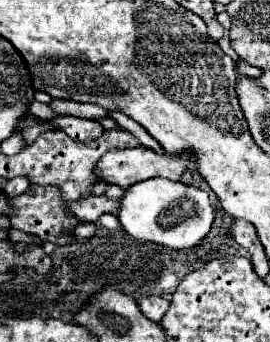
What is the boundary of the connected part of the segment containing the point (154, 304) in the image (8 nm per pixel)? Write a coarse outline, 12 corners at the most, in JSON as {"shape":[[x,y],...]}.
{"shape":[[142,297],[142,313],[160,323],[168,311],[168,299]]}

